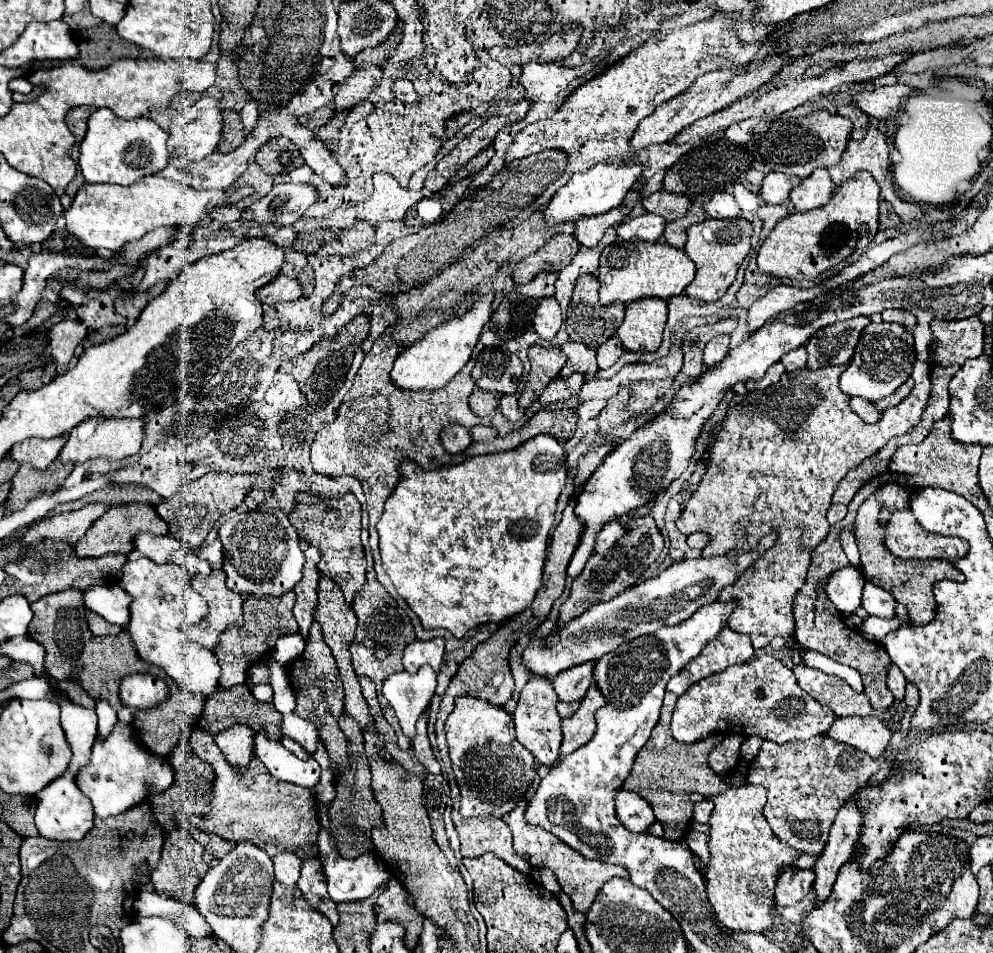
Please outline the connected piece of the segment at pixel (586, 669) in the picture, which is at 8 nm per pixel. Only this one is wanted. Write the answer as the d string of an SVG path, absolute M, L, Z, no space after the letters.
M584 662L574 668L568 668L566 672L560 672L554 678L554 690L558 692L558 698L562 702L574 702L582 700L594 682L594 662Z

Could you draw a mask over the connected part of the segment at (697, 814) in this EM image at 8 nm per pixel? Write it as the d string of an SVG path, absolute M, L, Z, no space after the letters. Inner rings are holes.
M710 800L698 802L698 804L694 806L694 820L696 820L696 822L708 822L708 818L710 818L710 814L712 814L712 808L714 808L714 804L712 804Z

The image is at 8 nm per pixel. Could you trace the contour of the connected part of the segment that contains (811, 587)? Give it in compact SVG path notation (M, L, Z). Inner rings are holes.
M884 472L876 478L872 478L868 484L864 484L856 496L852 498L852 502L848 504L848 514L844 520L840 520L838 524L830 526L830 532L828 536L816 546L814 552L818 552L818 560L812 560L810 564L810 572L808 572L808 578L806 578L806 584L800 588L798 596L794 598L794 620L796 620L796 632L794 632L794 638L796 642L800 642L804 648L808 650L814 650L814 652L820 652L828 658L832 658L834 662L840 662L840 664L848 664L850 668L856 668L862 676L862 682L866 686L866 696L870 698L872 702L872 708L874 710L886 710L888 706L892 706L894 702L894 696L892 692L888 690L886 686L886 678L888 678L888 670L892 666L892 660L888 656L888 652L882 648L880 642L874 642L874 640L866 640L862 638L862 632L860 628L850 628L844 624L844 616L842 612L838 612L838 608L834 608L834 604L828 600L826 592L824 592L824 586L826 586L826 580L840 568L848 566L848 560L846 560L846 554L842 550L842 544L840 544L840 534L842 530L850 530L854 532L854 520L856 520L856 512L860 508L860 504L882 484L882 482L896 482L900 476L896 476L894 472Z

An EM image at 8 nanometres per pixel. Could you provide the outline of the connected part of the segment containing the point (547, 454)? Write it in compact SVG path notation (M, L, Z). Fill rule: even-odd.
M540 434L530 438L528 442L520 444L518 448L510 450L510 452L500 452L500 454L486 454L486 456L474 456L464 460L462 464L456 466L446 466L440 470L420 470L416 464L412 464L410 460L402 462L400 472L404 476L404 480L398 482L394 494L390 500L386 500L386 508L382 518L378 520L376 528L380 534L380 552L382 552L382 566L386 570L386 574L392 578L398 594L408 602L408 606L416 612L416 616L420 618L422 626L426 630L434 630L434 628L446 628L450 630L456 638L462 638L470 628L488 624L488 622L506 622L512 616L516 616L518 612L524 612L526 606L532 604L538 588L542 586L542 568L544 568L544 560L546 560L546 544L548 544L548 532L554 524L554 512L556 512L556 502L560 498L560 492L566 484L566 472L568 472L568 462L566 462L566 452L564 448L558 444L558 440L554 436L548 434Z

